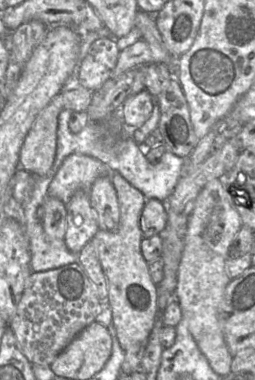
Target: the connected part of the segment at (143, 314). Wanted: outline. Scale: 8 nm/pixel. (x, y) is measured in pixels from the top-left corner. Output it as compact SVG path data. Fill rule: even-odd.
M118 172L112 173L111 180L120 207L119 225L115 231L99 229L91 241L108 281L107 300L112 310L112 324L125 352L137 343L148 341L157 318L157 285L152 281L149 263L141 252L141 214L147 198Z

